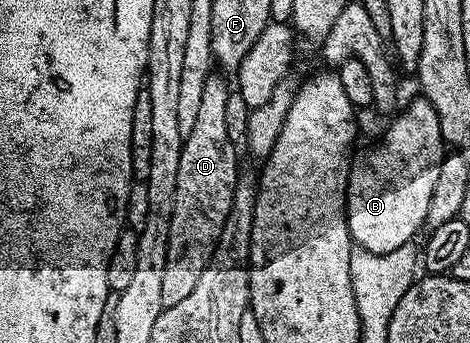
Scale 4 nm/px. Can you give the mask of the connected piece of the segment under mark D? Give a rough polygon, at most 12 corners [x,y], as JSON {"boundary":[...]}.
{"boundary":[[204,83],[182,142],[162,308],[192,295],[240,176],[231,86]]}

